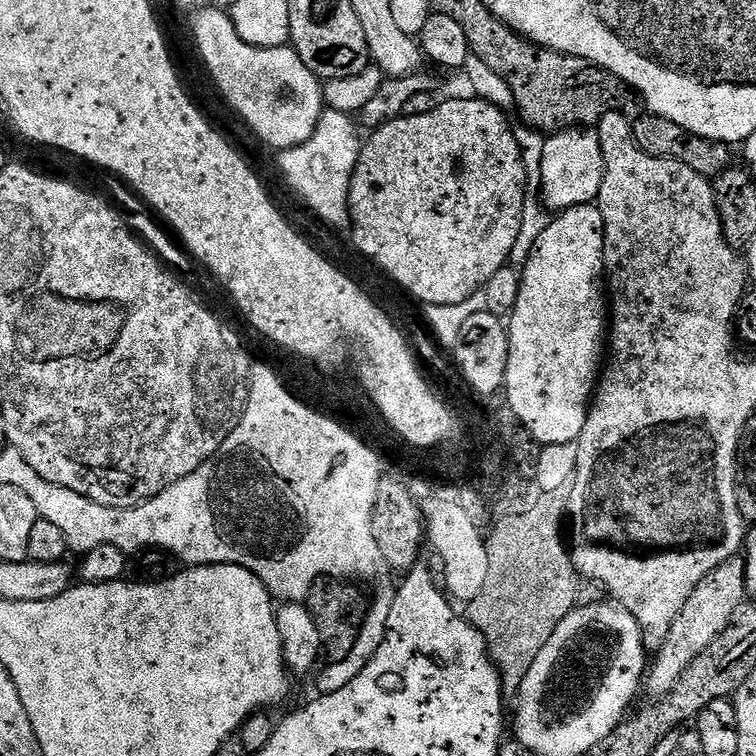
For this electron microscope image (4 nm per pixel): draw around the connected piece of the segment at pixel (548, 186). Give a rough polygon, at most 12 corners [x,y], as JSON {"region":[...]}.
{"region":[[591,127],[553,132],[542,150],[544,205],[599,201],[604,155]]}

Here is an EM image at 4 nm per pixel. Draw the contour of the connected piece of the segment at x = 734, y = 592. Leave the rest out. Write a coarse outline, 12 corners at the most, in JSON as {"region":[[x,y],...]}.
{"region":[[744,560],[710,570],[646,672],[665,696],[745,603]]}

